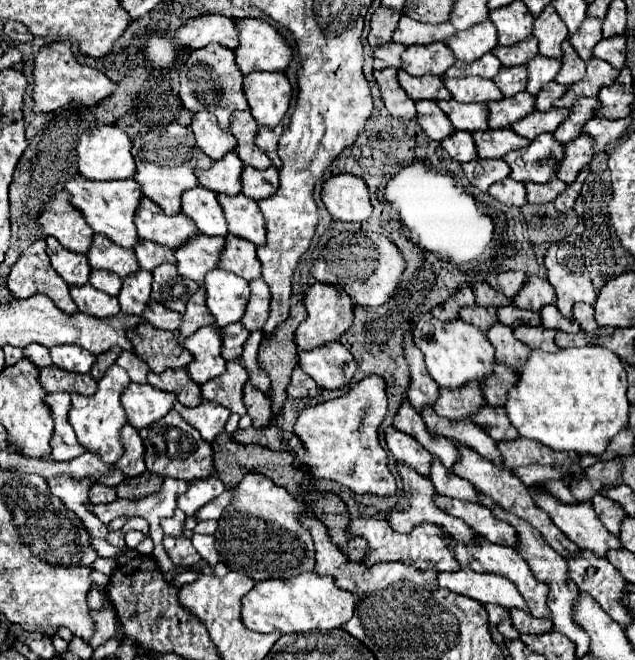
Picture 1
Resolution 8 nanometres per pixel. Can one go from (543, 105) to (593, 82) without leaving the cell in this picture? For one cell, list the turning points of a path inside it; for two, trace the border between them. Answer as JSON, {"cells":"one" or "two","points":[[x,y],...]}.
{"cells":"two","points":[[553,108],[553,104],[566,94],[566,91],[568,91],[568,86]]}

